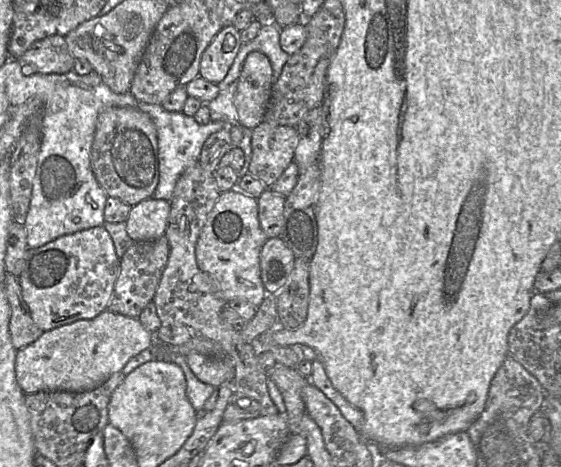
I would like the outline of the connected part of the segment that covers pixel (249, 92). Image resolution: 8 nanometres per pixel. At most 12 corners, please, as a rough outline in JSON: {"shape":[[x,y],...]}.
{"shape":[[250,53],[237,81],[238,121],[253,129],[264,121],[272,66]]}

